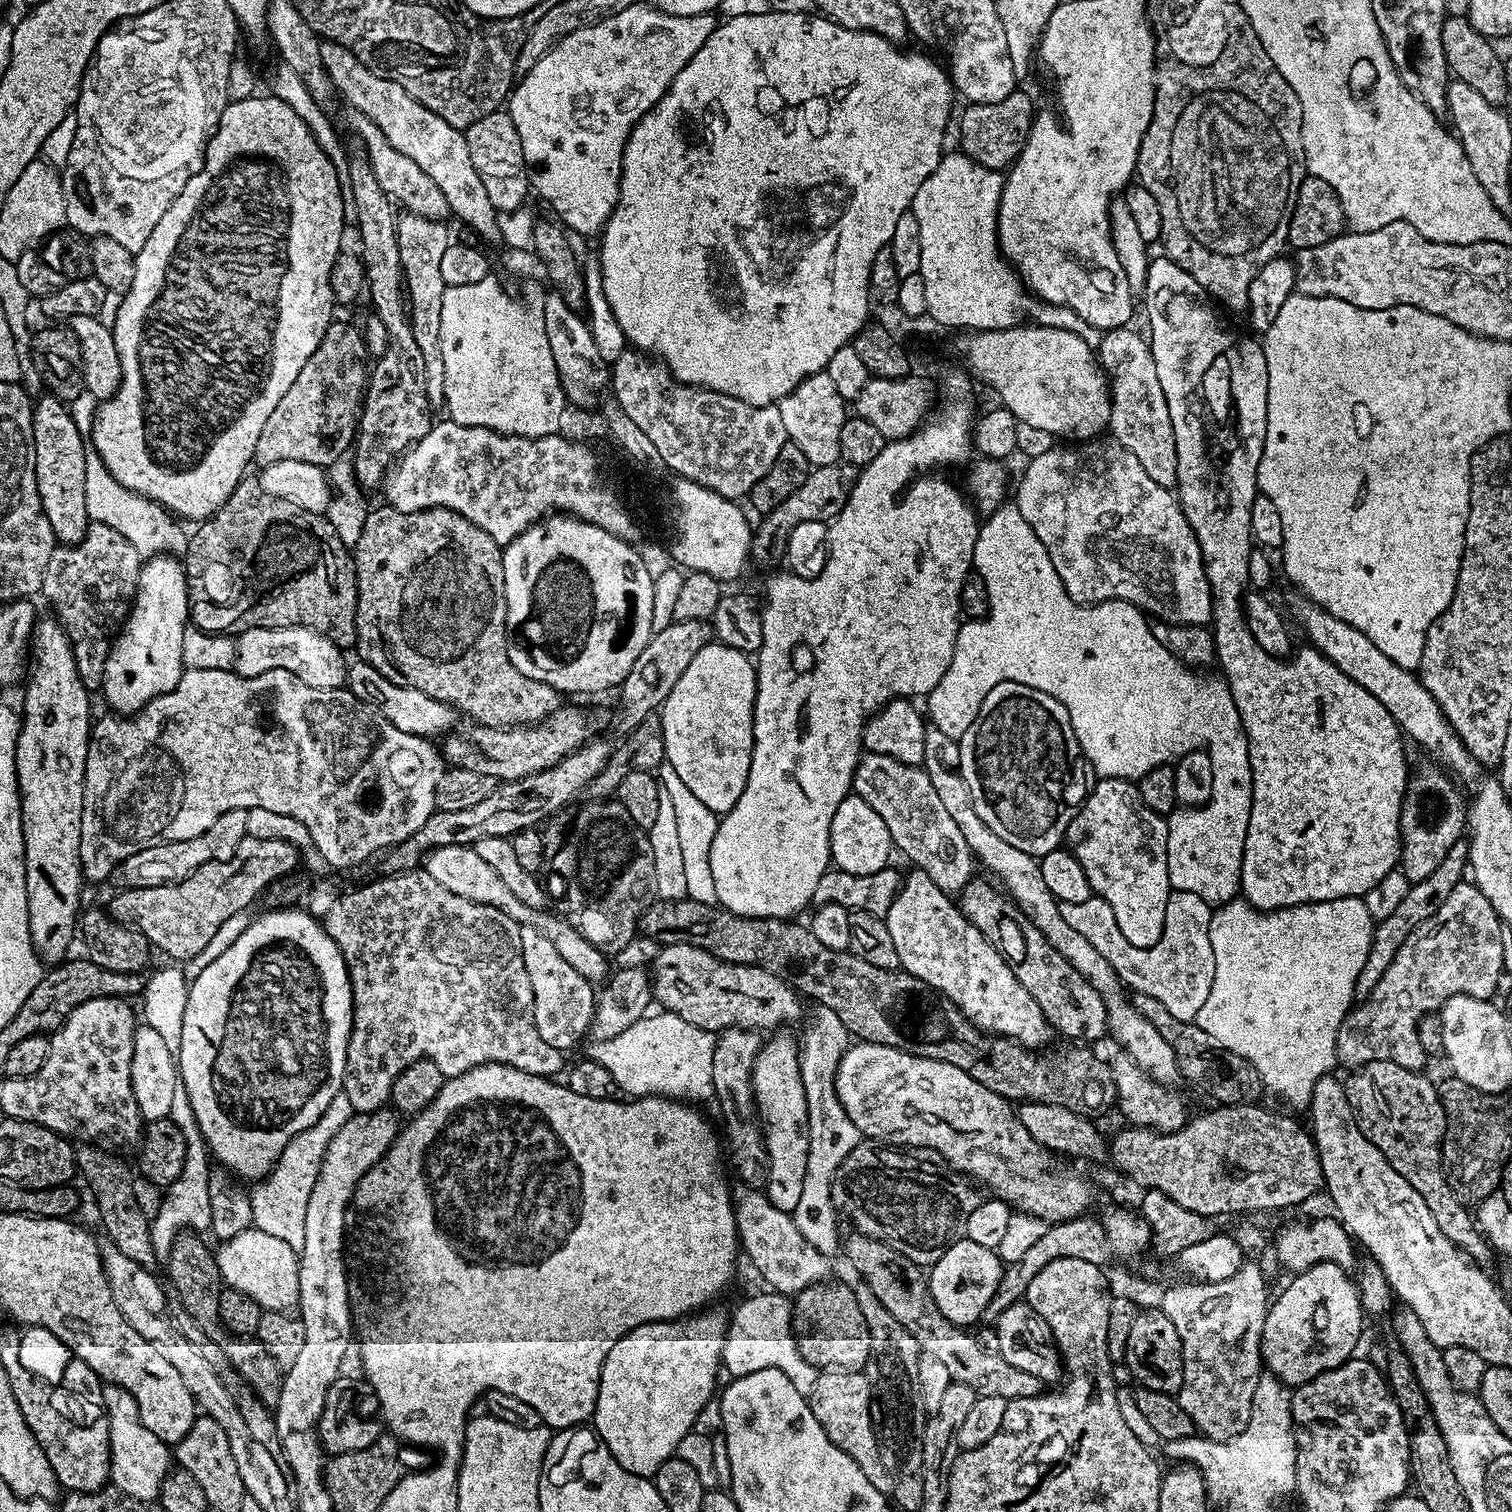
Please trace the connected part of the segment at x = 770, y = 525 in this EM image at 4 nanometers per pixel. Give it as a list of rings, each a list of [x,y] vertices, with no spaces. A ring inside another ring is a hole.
[[[843,462],[812,468],[806,482],[802,482],[802,486],[798,486],[798,490],[794,490],[794,494],[790,494],[790,498],[786,498],[786,502],[782,502],[782,506],[767,513],[761,523],[754,528],[751,563],[753,565],[761,564],[764,568],[772,568],[778,562],[780,564],[785,559],[791,532],[799,523],[820,522],[827,525],[832,521],[840,513],[842,506],[846,506],[846,502],[850,498],[850,490],[856,485],[857,475],[858,470],[853,464]]]

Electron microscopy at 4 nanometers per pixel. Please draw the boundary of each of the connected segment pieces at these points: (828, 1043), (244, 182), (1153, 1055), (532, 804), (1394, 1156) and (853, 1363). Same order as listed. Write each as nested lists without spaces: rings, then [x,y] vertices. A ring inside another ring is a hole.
[[[819,1004],[813,1009],[803,1034],[800,1034],[798,1046],[803,1090],[806,1091],[805,1129],[808,1142],[806,1177],[803,1179],[802,1195],[798,1198],[798,1205],[793,1212],[793,1220],[810,1246],[814,1246],[823,1256],[832,1258],[840,1250],[840,1237],[838,1238],[840,1218],[833,1202],[833,1178],[837,1176],[841,1162],[862,1142],[862,1137],[837,1096],[838,1066],[852,1042],[848,1027],[830,1007]]]
[[[257,94],[228,103],[215,134],[210,138],[208,149],[204,151],[202,170],[198,170],[198,174],[194,174],[190,182],[182,186],[182,194],[178,194],[170,210],[162,214],[146,246],[135,253],[134,282],[130,282],[130,290],[123,293],[121,300],[124,301],[116,312],[116,321],[110,324],[122,374],[118,390],[97,407],[90,444],[110,474],[114,474],[116,481],[126,486],[126,490],[142,494],[184,522],[207,520],[228,501],[230,494],[234,494],[249,471],[248,466],[253,463],[258,436],[266,420],[285,397],[286,390],[293,385],[307,359],[318,349],[323,335],[334,321],[334,301],[328,279],[342,251],[340,239],[344,236],[344,225],[346,219],[338,174],[306,122],[302,122],[286,102],[271,94]]]
[[[929,727],[926,731],[926,750],[922,767],[944,809],[950,813],[950,818],[954,818],[958,830],[962,830],[962,838],[966,838],[966,846],[970,846],[973,857],[979,863],[981,860],[1004,883],[1003,891],[1020,911],[1027,914],[1030,922],[1034,922],[1034,926],[1042,930],[1046,942],[1050,942],[1050,946],[1054,946],[1054,950],[1058,950],[1058,954],[1062,954],[1062,958],[1066,958],[1066,962],[1070,962],[1070,966],[1074,966],[1074,970],[1078,970],[1078,974],[1082,974],[1082,978],[1086,978],[1090,986],[1094,986],[1106,1008],[1110,1036],[1120,1043],[1119,1047],[1128,1053],[1134,1063],[1142,1066],[1144,1073],[1153,1076],[1159,1084],[1171,1085],[1172,1079],[1177,1079],[1178,1069],[1174,1050],[1170,1050],[1170,1042],[1166,1042],[1166,1038],[1162,1038],[1162,1034],[1158,1034],[1158,1030],[1154,1030],[1154,1026],[1150,1026],[1150,1022],[1132,1004],[1126,985],[1114,970],[1114,966],[1110,966],[1110,962],[1106,962],[1106,958],[1102,958],[1102,954],[1098,954],[1098,950],[1094,950],[1094,946],[1090,946],[1088,939],[1082,938],[1078,930],[1066,926],[1059,903],[1054,894],[1050,894],[1046,881],[1042,879],[1039,859],[1026,854],[1026,850],[1018,850],[1015,846],[1010,846],[1010,842],[998,838],[998,834],[994,834],[994,830],[990,830],[990,826],[986,826],[982,818],[978,818],[978,810],[974,810],[970,790],[966,790],[966,782],[960,773],[959,743],[946,738],[946,734],[942,734],[938,729]]]
[[[593,738],[574,754],[562,758],[554,766],[542,770],[538,774],[530,774],[521,780],[506,780],[495,785],[492,793],[482,802],[467,807],[466,810],[435,811],[426,818],[422,830],[410,834],[401,844],[383,849],[379,857],[380,876],[396,876],[399,872],[411,872],[421,867],[422,861],[429,852],[442,846],[455,844],[475,845],[483,836],[513,837],[525,828],[535,829],[541,822],[547,821],[553,814],[567,809],[567,804],[579,792],[583,793],[588,785],[602,774],[604,767],[612,760],[614,744],[608,740]],[[384,856],[384,857],[383,857]]]
[[[1385,1060],[1363,1064],[1349,1076],[1352,1077],[1344,1080],[1346,1098],[1364,1137],[1374,1142],[1374,1146],[1386,1154],[1386,1162],[1390,1162],[1390,1166],[1394,1166],[1394,1170],[1398,1170],[1398,1174],[1402,1174],[1402,1178],[1406,1178],[1406,1182],[1418,1190],[1422,1202],[1426,1202],[1430,1214],[1434,1214],[1438,1230],[1442,1230],[1442,1234],[1446,1234],[1446,1238],[1458,1246],[1462,1255],[1478,1267],[1487,1269],[1494,1257],[1494,1249],[1488,1243],[1488,1237],[1480,1231],[1477,1217],[1467,1212],[1469,1209],[1465,1201],[1448,1185],[1442,1159],[1448,1119],[1437,1085],[1431,1084],[1420,1072],[1411,1072]]]
[[[832,1283],[812,1284],[806,1290],[796,1293],[792,1306],[792,1331],[796,1337],[796,1345],[800,1347],[802,1358],[806,1358],[817,1370],[858,1372],[863,1369],[872,1349],[866,1318],[862,1318],[862,1310],[856,1301],[855,1291],[844,1284]]]

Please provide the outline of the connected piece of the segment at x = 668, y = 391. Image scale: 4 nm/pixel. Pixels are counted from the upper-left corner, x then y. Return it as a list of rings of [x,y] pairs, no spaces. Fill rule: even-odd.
[[[627,350],[617,361],[612,363],[610,366],[610,392],[617,403],[622,406],[622,409],[626,410],[627,416],[630,417],[631,421],[651,439],[651,444],[655,445],[655,449],[661,454],[662,463],[666,468],[669,468],[672,472],[677,472],[675,474],[677,477],[693,480],[718,494],[722,494],[727,500],[739,501],[741,498],[747,497],[751,493],[753,486],[758,482],[758,478],[762,478],[762,474],[766,474],[766,470],[770,470],[770,466],[774,466],[774,458],[778,458],[782,446],[789,443],[786,425],[782,423],[782,414],[776,404],[754,406],[753,404],[742,402],[730,394],[722,394],[709,388],[695,388],[693,384],[683,384],[680,380],[673,378],[672,373],[664,367],[663,363],[657,362],[651,355],[639,350]]]

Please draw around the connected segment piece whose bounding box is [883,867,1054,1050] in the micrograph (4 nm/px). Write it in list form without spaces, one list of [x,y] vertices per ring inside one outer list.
[[[913,867],[909,876],[905,875],[900,882],[900,889],[890,902],[890,910],[883,917],[885,926],[890,930],[890,939],[894,942],[894,950],[898,950],[900,968],[914,974],[934,992],[941,992],[976,1028],[988,1032],[991,1036],[1005,1036],[1007,1040],[1014,1040],[1024,1048],[1033,1050],[1043,1049],[1043,1044],[1051,1036],[1054,1029],[1042,1014],[1042,1006],[1030,998],[1030,993],[1014,978],[1014,970],[1006,966],[1002,954],[986,942],[986,938],[972,923],[960,913],[957,901],[949,893],[938,890],[934,882],[930,882],[930,874],[921,868]]]

